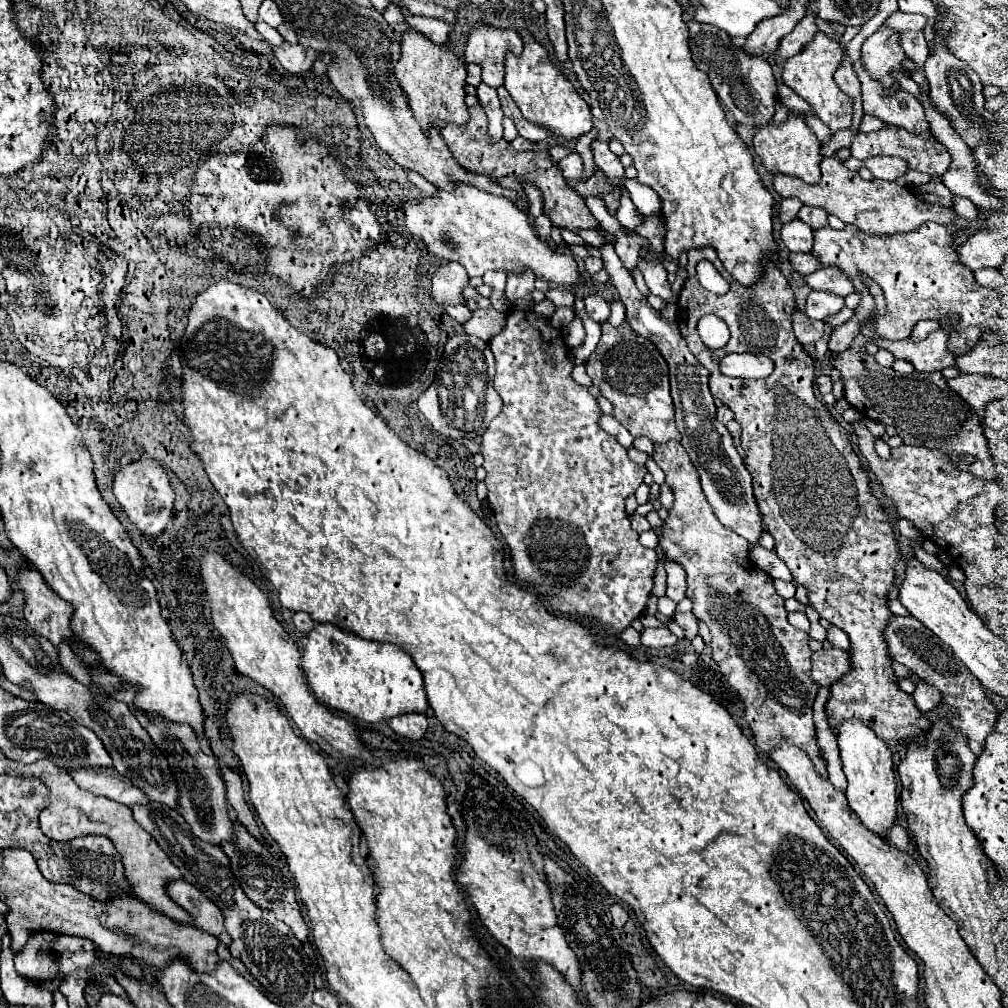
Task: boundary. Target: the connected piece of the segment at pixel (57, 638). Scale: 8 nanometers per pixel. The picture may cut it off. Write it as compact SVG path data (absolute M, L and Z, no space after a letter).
M35 569L17 571L17 583L25 595L25 619L33 631L47 637L55 647L71 637L71 605L57 597Z

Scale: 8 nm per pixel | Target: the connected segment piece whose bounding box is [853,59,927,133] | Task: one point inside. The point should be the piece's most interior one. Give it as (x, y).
(901, 108)

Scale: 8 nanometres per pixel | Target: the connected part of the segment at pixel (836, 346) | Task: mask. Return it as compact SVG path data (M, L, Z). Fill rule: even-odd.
M859 311L841 327L837 327L829 339L829 351L847 351L855 339L855 335L859 333Z

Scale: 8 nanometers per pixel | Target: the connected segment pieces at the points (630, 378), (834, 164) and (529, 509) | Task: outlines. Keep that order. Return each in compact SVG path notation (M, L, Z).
M625 321L619 327L603 323L603 333L599 345L587 361L587 375L593 379L593 385L613 403L615 419L633 435L645 435L653 443L667 443L669 439L679 439L675 427L675 409L669 395L669 367L661 357L659 349L635 333Z
M823 157L819 163L821 167L821 183L809 185L793 175L771 175L773 187L781 197L797 197L803 201L803 205L815 205L823 207L827 213L839 217L845 223L853 223L865 233L877 233L877 235L893 235L917 229L925 221L937 221L937 223L957 223L959 227L971 227L969 221L955 215L953 209L929 205L919 201L913 191L907 187L899 187L891 181L865 181L859 177L859 173L847 171L837 157Z
M531 303L531 307L525 309L513 309L513 313L507 313L505 319L505 327L499 335L495 335L489 341L489 349L495 355L495 365L497 365L497 373L493 379L493 387L495 391L501 395L503 399L503 411L489 423L487 431L481 437L481 455L483 455L483 467L487 471L485 477L485 485L487 485L487 501L491 505L491 511L497 519L497 527L503 535L503 539L507 541L509 553L511 553L511 565L513 565L513 577L521 583L525 583L527 587L531 587L533 591L537 591L537 595L545 601L547 609L555 615L563 615L563 617L589 617L593 621L597 621L597 625L601 627L601 631L605 635L619 635L621 631L625 631L627 627L631 627L631 621L637 619L645 607L647 607L647 599L651 595L651 589L655 585L653 575L657 569L657 553L653 549L645 549L639 543L639 535L631 529L629 525L629 517L625 511L625 499L629 495L635 493L635 489L643 483L643 477L647 473L647 469L643 465L635 465L629 461L627 457L627 449L607 431L601 429L599 425L599 417L601 417L601 409L597 405L597 399L587 391L587 387L581 387L573 381L571 371L573 371L573 363L569 361L569 347L565 343L563 337L563 329L557 329L551 325L551 317L543 317L539 313L533 311L535 303Z

